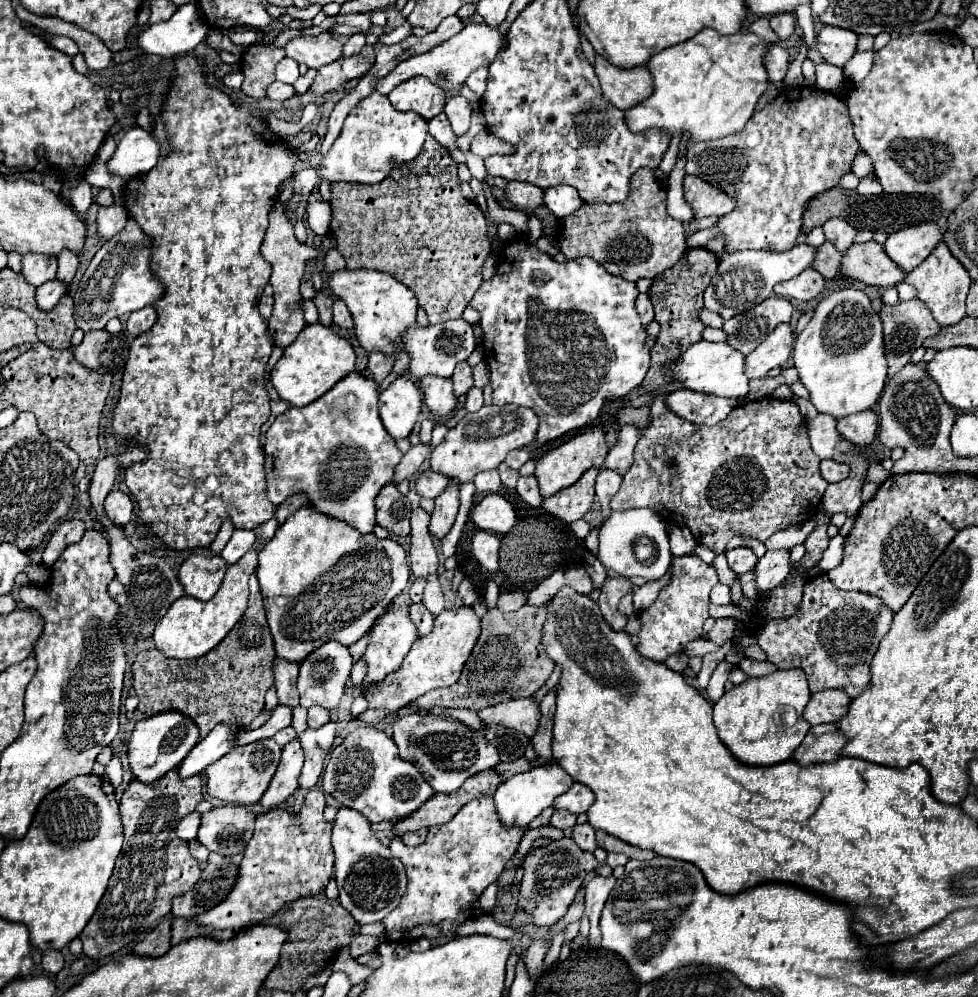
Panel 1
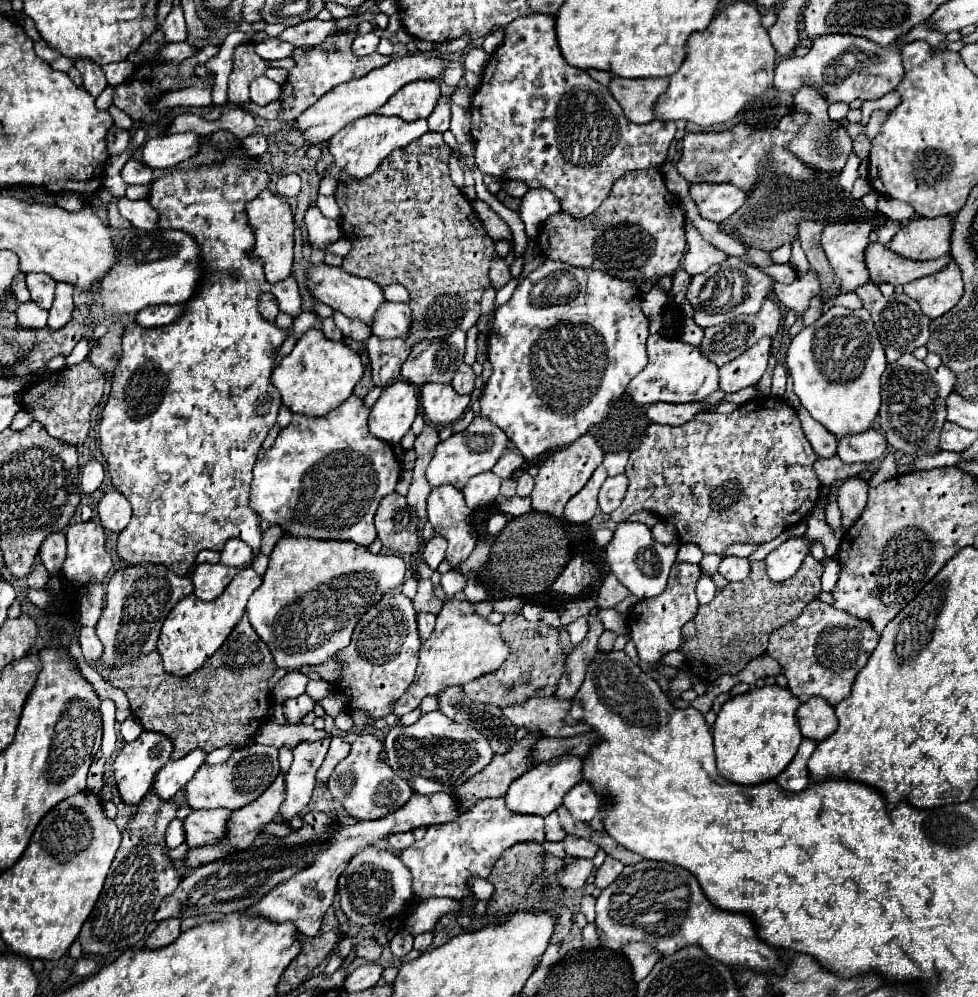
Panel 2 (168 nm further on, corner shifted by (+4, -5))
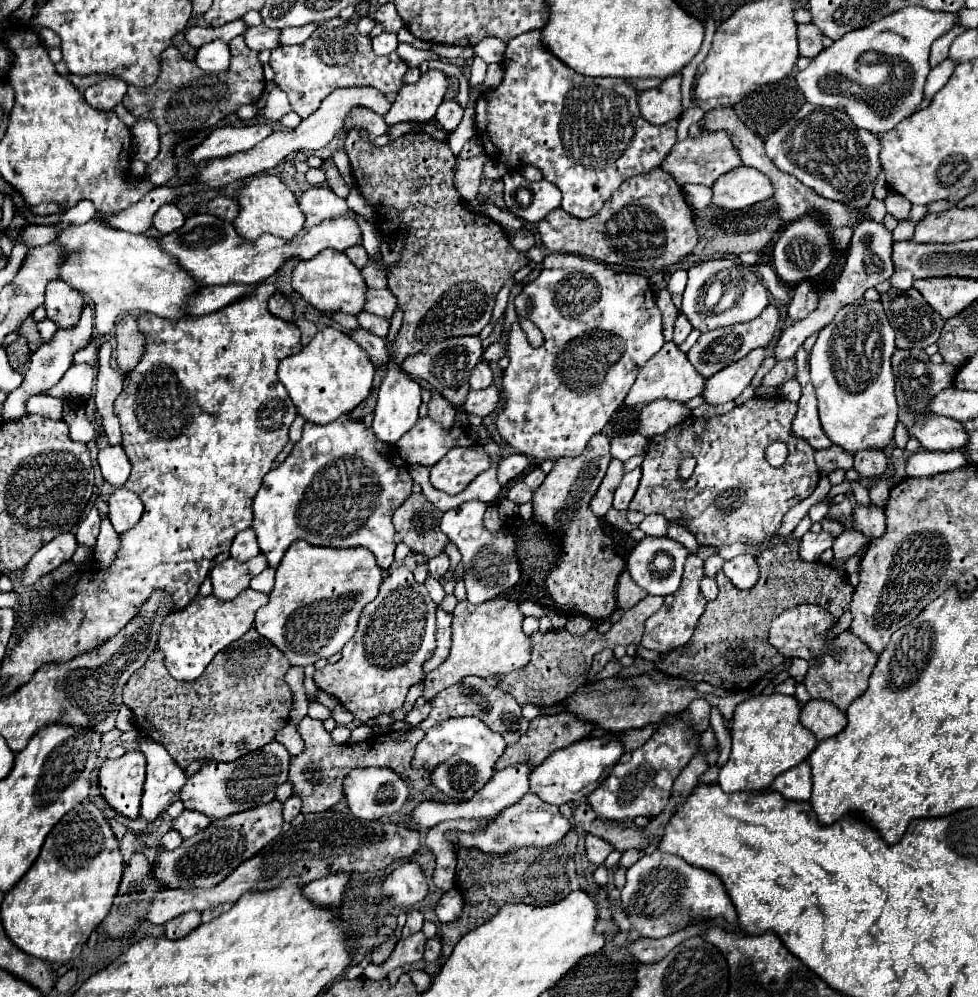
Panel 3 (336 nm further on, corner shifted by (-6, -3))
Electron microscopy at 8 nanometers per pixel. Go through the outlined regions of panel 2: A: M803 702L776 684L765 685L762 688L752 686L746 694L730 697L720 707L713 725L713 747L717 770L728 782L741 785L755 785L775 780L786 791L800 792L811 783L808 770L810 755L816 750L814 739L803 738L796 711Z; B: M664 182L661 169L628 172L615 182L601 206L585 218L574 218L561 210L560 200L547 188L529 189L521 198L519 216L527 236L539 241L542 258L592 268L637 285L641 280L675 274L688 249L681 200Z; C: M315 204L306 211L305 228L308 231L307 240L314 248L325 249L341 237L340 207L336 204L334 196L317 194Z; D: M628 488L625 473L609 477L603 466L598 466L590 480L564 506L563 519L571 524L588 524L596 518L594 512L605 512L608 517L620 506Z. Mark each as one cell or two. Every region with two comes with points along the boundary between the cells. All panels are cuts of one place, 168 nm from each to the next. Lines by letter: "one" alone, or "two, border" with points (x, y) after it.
A: two, border (803, 738), (791, 760), (773, 779)
B: two, border (561, 210), (556, 211), (545, 221), (536, 237)
C: two, border (315, 204), (327, 217), (339, 219)
D: two, border (608, 476), (601, 484), (596, 497), (598, 511)

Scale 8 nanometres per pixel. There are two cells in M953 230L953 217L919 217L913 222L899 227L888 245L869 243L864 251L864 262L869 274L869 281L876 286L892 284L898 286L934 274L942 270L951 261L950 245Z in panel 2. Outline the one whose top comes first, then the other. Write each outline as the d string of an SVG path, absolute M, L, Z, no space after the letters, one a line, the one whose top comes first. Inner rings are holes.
M919 217L899 227L888 243L895 254L918 262L949 255L953 217Z
M869 243L864 251L864 262L869 274L869 281L876 286L892 284L898 286L934 274L942 270L951 261L951 255L927 261L915 261L895 254L890 247L879 243Z

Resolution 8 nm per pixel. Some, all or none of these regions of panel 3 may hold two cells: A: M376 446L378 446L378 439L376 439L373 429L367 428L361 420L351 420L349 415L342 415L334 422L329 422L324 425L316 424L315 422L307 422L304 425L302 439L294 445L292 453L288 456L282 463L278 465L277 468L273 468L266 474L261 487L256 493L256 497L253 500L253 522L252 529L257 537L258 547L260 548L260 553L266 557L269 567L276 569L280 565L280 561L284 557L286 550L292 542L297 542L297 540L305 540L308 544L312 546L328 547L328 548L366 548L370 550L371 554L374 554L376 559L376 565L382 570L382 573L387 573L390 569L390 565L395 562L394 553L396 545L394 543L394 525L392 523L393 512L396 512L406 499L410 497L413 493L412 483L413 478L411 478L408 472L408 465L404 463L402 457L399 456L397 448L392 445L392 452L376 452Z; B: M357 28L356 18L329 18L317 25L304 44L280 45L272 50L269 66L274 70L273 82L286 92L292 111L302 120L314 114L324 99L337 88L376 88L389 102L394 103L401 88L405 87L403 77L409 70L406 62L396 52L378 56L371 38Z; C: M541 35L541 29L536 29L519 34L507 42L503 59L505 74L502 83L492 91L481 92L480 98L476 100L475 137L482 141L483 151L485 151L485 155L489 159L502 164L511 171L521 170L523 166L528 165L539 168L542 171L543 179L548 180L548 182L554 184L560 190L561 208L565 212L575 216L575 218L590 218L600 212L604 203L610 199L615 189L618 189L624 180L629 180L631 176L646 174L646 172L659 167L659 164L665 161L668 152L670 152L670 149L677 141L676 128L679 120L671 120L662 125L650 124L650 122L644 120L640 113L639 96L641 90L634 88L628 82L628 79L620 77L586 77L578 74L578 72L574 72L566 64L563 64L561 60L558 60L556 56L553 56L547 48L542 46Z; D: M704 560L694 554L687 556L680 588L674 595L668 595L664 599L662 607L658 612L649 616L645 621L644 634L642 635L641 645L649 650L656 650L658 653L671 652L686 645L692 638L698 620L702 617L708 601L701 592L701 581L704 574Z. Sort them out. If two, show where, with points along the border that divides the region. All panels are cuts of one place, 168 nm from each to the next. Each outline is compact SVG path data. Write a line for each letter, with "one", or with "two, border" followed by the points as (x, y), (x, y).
A: one
B: one
C: one
D: one

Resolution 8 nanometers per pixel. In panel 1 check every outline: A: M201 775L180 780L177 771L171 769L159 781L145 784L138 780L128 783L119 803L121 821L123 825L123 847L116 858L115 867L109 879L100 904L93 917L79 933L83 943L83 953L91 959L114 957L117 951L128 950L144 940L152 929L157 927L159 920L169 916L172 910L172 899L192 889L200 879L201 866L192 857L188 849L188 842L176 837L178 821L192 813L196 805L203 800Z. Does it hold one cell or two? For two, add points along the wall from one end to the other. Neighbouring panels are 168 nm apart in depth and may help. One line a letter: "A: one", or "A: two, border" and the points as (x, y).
A: one

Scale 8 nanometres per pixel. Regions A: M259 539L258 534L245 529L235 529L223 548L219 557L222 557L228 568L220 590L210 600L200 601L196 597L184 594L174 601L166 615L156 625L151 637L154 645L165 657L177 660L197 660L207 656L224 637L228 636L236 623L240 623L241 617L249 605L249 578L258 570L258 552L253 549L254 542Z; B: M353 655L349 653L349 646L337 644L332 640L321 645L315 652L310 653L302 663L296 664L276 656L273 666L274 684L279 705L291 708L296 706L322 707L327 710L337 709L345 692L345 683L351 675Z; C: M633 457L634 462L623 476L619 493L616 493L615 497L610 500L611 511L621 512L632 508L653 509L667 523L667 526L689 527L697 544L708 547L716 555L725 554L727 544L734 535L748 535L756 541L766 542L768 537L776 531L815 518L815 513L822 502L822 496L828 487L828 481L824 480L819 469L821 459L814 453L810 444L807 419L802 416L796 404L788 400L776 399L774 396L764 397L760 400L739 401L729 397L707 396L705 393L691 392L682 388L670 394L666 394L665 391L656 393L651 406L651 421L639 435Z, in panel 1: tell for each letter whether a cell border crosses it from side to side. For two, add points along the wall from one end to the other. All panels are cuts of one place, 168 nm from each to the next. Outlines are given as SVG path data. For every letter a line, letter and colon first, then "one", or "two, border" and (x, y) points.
A: two, border (252, 548), (236, 562), (228, 565)
B: two, border (299, 663), (296, 679), (299, 705)
C: two, border (667, 394), (664, 398), (667, 408), (696, 424), (714, 424), (740, 401)

